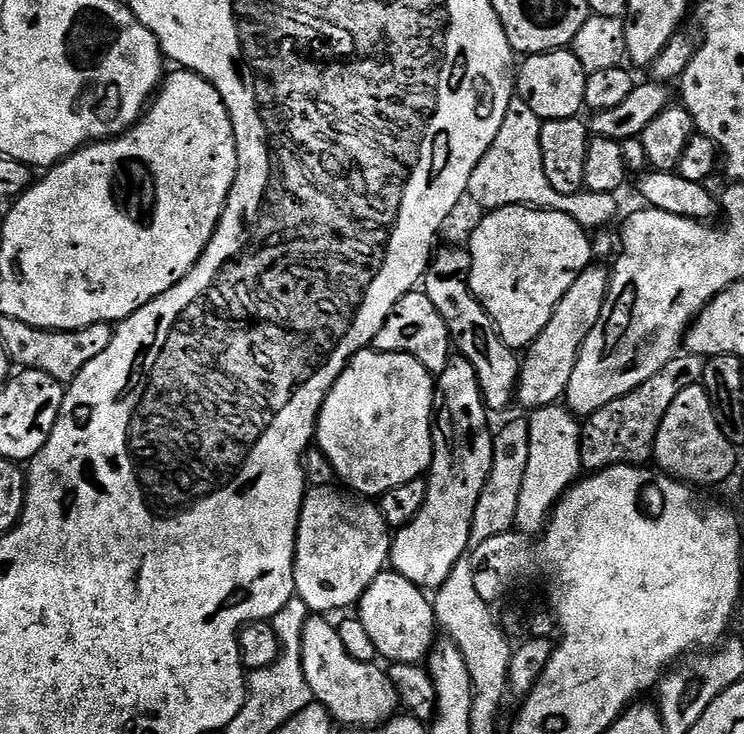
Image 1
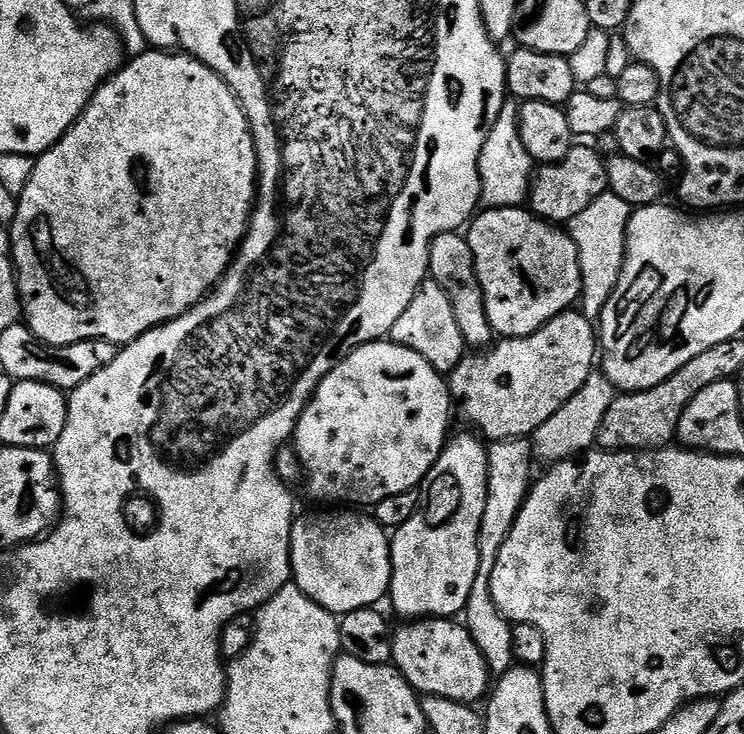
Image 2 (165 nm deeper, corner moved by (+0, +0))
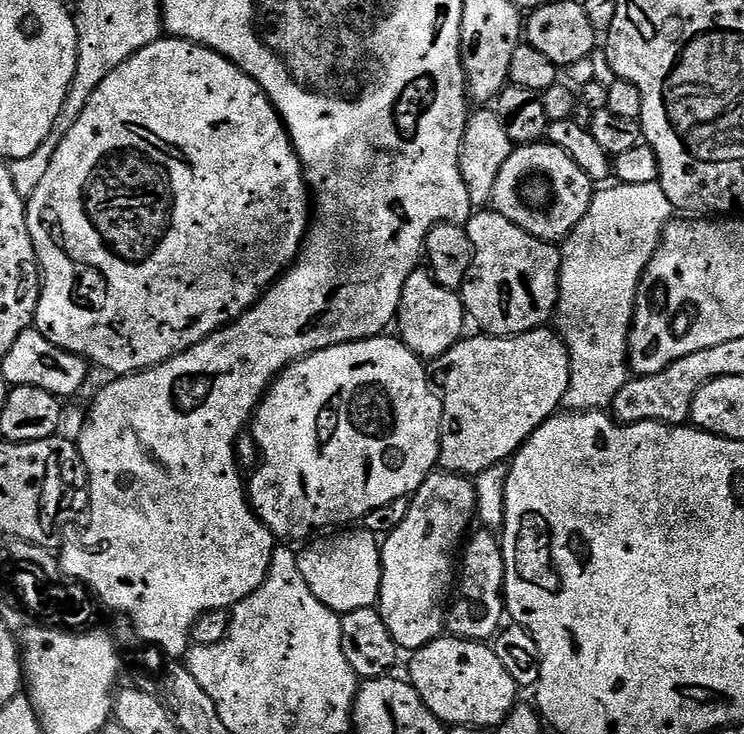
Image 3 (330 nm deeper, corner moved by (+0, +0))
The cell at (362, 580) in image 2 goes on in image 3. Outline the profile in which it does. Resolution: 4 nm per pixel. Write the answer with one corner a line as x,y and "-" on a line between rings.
352,530
321,535
307,545
309,548
305,552
301,551
298,555
298,566
302,570
302,578
306,578
306,586
310,586
318,602
337,614
376,608
382,586
382,544
377,533
367,530
348,531

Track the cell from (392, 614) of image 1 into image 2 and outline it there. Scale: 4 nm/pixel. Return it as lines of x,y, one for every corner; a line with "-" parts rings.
425,618
401,625
392,637
391,663
421,697
437,696
475,705
476,700
483,701
489,695
488,663
463,623
452,618

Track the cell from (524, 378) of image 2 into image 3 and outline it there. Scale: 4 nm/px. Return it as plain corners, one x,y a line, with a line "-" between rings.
551,327
535,328
517,336
476,335
480,336
469,335
459,340
438,361
439,367
444,367
444,413
440,423
438,464
445,472
469,478
474,478
482,470
490,470
490,466
511,461
521,446
548,421
549,416
557,415
568,393
572,369
568,347

